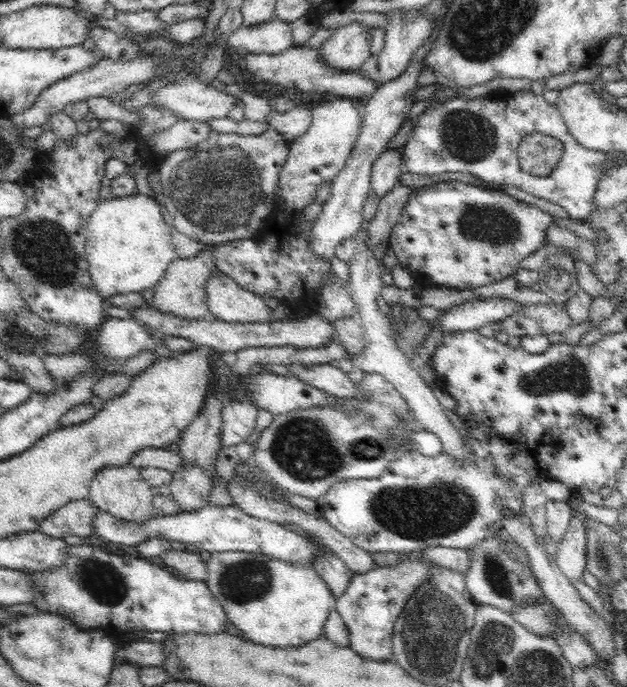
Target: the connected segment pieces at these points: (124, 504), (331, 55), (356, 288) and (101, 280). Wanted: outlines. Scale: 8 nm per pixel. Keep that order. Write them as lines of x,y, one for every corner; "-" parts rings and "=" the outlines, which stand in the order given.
130,464
124,466
105,466
89,480
89,499
102,512
126,522
148,522
157,517
152,507
154,496
152,487
141,475
141,470
=
352,22
332,32
317,49
319,57
334,70
357,70
370,56
369,26
=
364,225
354,234
354,239
356,239
356,250
354,256
348,262
350,276
348,290
350,291
351,299
354,301
355,317
357,317
364,331
366,343
364,348
362,348
361,354
356,354
350,358
352,364
355,366
355,369
361,370
363,373
377,373
388,380
406,400
420,427
432,432
441,441
444,454
448,454
456,459
468,457
470,451
468,451
468,447
464,443
464,438
451,424
443,411
444,409
434,397
433,388
428,387
422,381
421,362
406,356
396,346
393,331
390,325
388,325
387,318
376,304
376,297
380,295
383,284
376,256
367,245
=
144,194
113,197
96,206
84,233
85,251
92,282
103,298
140,293
154,288
170,263
178,258
171,228
162,219
159,204

